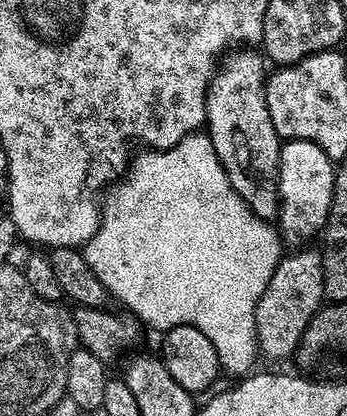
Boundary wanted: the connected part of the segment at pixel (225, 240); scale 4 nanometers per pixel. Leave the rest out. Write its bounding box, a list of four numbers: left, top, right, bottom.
[85,133,281,377]

